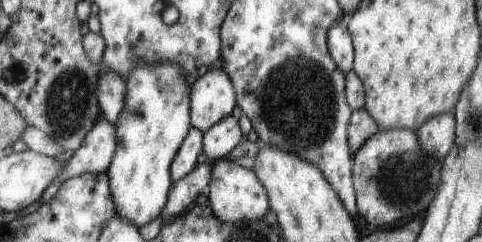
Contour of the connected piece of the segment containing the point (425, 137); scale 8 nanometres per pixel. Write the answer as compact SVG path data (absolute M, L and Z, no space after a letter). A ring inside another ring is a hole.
M454 111L433 114L416 130L421 148L442 161L451 152L456 140L456 117Z

